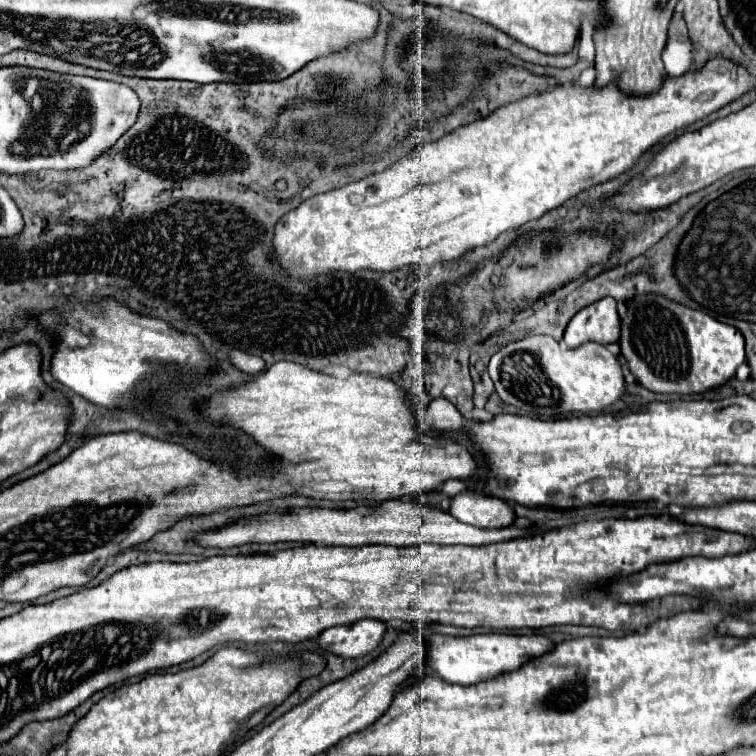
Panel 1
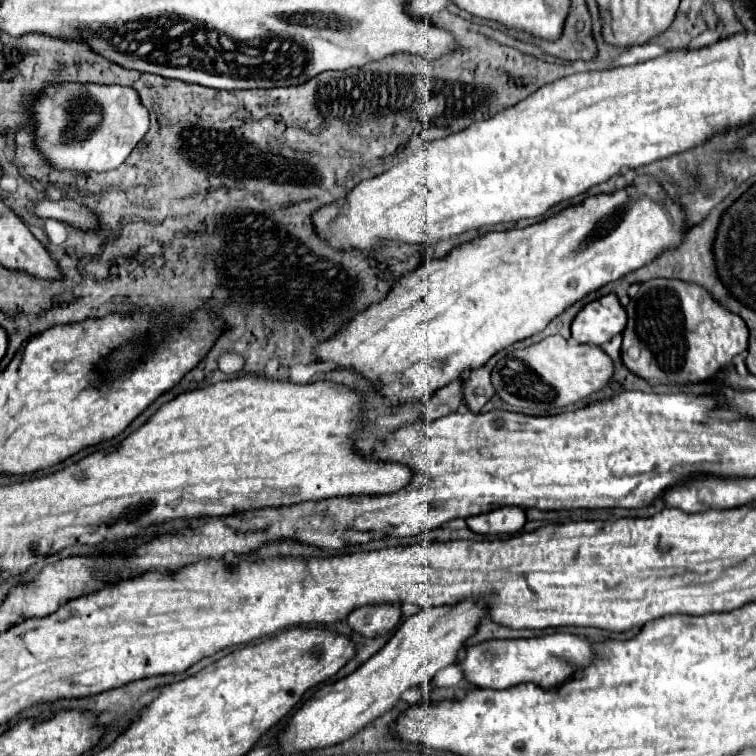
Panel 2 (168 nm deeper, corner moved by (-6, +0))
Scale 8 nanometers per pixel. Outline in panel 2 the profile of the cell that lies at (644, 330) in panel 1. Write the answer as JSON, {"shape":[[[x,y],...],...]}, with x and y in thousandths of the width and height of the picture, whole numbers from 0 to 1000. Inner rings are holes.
{"shape":[[[858,370],[851,373],[843,392],[835,394],[829,405],[829,434],[824,439],[824,460],[821,474],[824,481],[843,497],[853,503],[872,503],[874,508],[896,511],[914,505],[935,505],[946,500],[951,492],[970,481],[970,474],[988,463],[991,455],[991,434],[988,429],[970,413],[954,407],[933,381],[922,376],[906,376],[901,370]]]}

